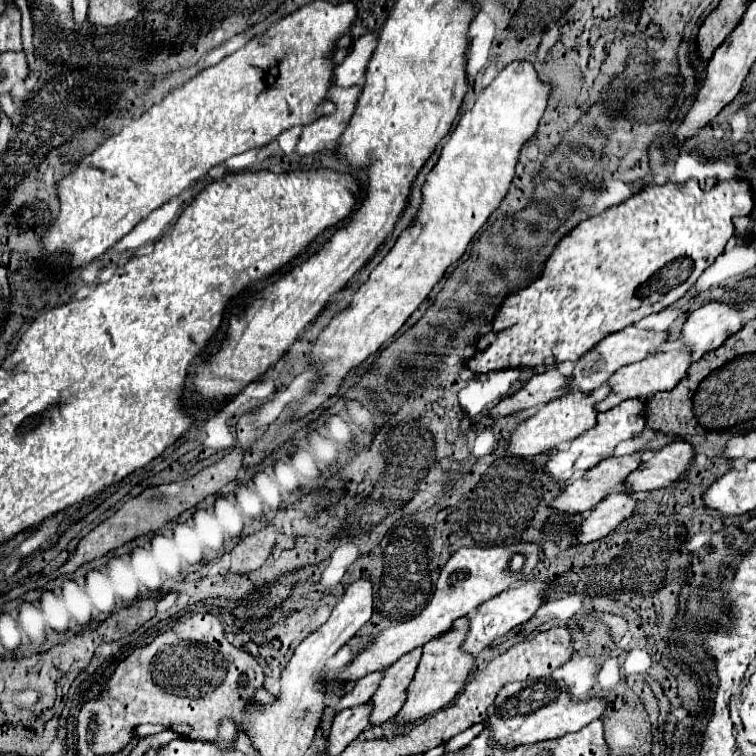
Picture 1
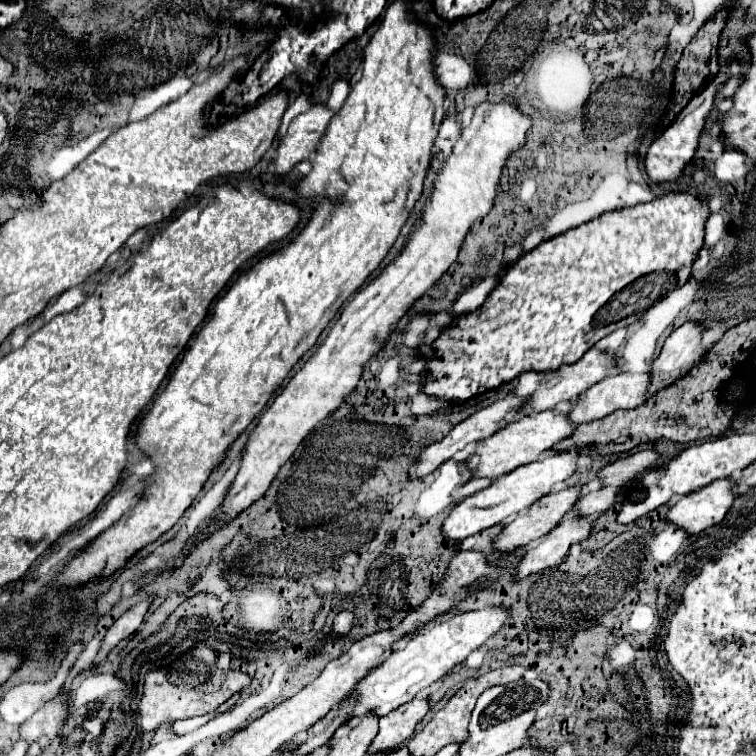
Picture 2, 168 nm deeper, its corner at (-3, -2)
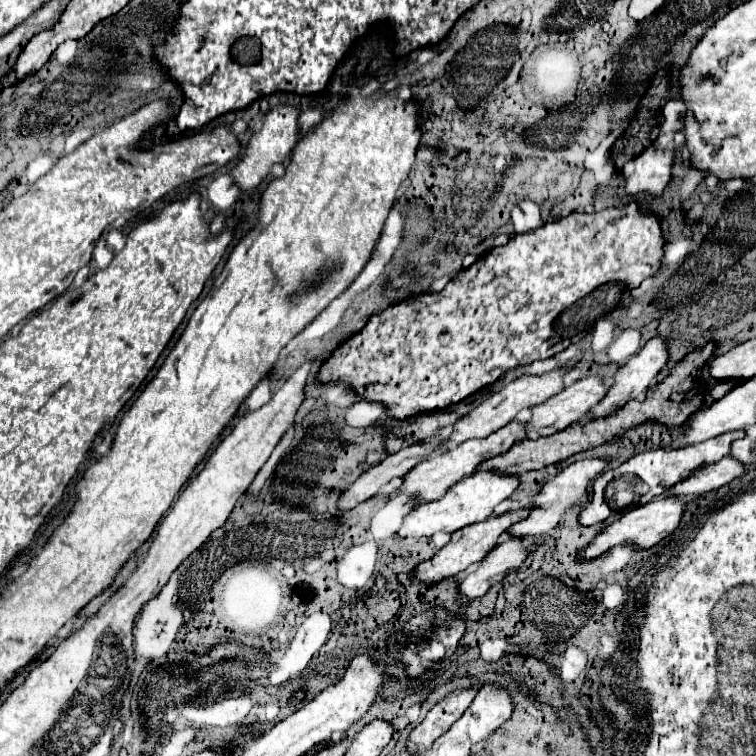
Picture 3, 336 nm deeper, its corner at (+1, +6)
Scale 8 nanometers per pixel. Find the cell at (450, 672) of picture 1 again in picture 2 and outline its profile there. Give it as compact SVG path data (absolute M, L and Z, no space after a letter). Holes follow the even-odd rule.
M418 695L410 703L394 709L390 715L380 717L380 731L370 745L370 751L390 751L414 735L416 725L430 711L426 695Z

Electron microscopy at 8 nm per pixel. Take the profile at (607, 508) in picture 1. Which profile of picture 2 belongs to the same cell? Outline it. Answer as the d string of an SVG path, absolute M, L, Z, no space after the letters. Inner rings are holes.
M570 513L560 521L556 529L552 529L546 537L532 545L526 551L526 557L516 569L516 579L528 577L532 571L542 571L548 567L556 567L568 559L570 547L588 539L594 531L594 519L570 519Z

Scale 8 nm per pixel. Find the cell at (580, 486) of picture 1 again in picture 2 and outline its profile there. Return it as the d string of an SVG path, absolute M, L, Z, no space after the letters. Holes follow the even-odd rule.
M572 485L556 493L550 493L536 501L524 513L518 513L514 519L510 519L510 523L506 523L494 547L500 551L514 551L516 547L524 547L532 541L542 539L546 531L552 531L562 521L562 517L570 509L574 509L574 503L578 503L582 487L584 485Z

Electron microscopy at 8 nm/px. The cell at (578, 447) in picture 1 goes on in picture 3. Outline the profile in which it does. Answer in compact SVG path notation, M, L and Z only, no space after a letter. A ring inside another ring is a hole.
M482 471L476 475L470 475L462 481L458 481L454 487L450 487L450 491L446 491L446 495L438 501L430 501L424 505L418 505L416 509L412 509L400 529L396 531L398 537L432 537L440 531L444 533L454 533L462 527L468 527L472 523L484 521L486 517L492 515L492 509L502 503L508 495L512 495L512 491L518 487L518 477L516 475L500 475L496 471Z

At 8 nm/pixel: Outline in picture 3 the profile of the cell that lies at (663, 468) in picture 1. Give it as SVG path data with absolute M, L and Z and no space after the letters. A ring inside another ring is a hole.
M584 459L584 461L576 461L576 463L568 465L566 469L562 469L556 477L548 479L542 485L538 495L532 497L532 501L526 505L526 509L530 509L528 517L514 523L508 529L508 535L518 537L518 539L530 539L530 537L536 537L536 535L542 535L542 533L548 533L550 529L554 529L568 507L582 507L582 503L586 503L590 483L594 481L594 477L598 473L602 473L604 467L606 467L604 459Z

